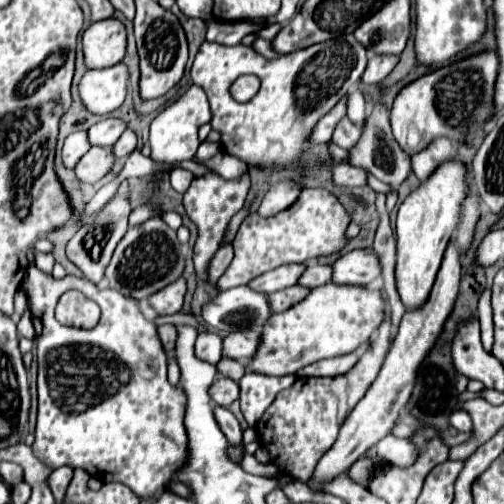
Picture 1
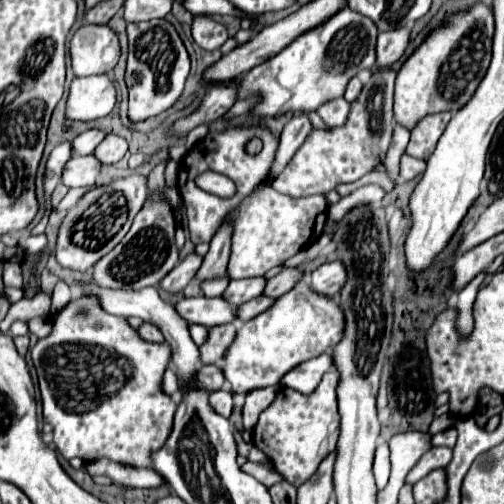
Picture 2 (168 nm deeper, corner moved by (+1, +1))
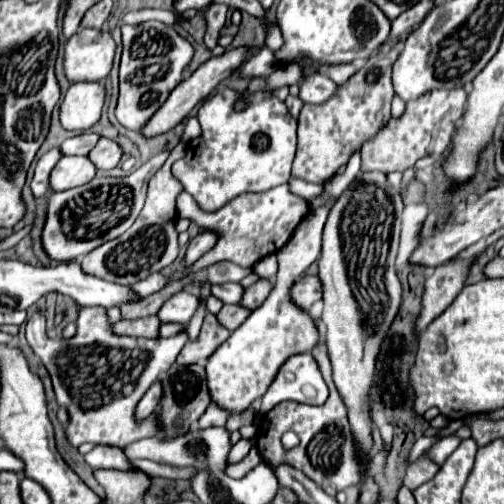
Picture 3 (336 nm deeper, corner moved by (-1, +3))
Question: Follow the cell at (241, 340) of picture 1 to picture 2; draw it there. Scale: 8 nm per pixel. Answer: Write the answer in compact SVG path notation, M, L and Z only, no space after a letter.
M234 324L212 328L210 330L210 338L206 340L206 346L200 348L202 362L204 364L218 364L224 358L224 354L228 352L228 348L232 346L234 336L236 336Z

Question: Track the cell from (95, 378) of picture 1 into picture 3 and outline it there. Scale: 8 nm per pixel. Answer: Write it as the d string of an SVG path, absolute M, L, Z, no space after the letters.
M82 308L78 314L78 332L74 338L48 338L44 332L42 316L34 316L26 328L26 340L34 354L42 360L50 372L56 400L70 412L70 424L66 436L72 446L84 442L118 446L130 444L140 438L156 436L156 414L144 422L136 422L134 408L144 392L158 380L162 370L168 370L182 346L188 342L186 330L172 338L132 338L112 334L112 324L106 318L104 308Z

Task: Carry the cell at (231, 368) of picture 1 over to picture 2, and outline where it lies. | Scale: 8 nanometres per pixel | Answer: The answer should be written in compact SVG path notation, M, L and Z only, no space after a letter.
M206 364L200 368L198 372L198 382L202 388L206 390L218 390L224 386L226 378L224 378L224 370L220 366L214 366L214 364Z

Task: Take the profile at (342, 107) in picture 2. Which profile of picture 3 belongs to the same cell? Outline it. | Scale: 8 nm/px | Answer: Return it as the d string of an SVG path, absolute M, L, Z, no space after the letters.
M318 72L312 76L308 74L298 86L300 86L300 98L308 104L322 104L338 88L328 76L318 74Z

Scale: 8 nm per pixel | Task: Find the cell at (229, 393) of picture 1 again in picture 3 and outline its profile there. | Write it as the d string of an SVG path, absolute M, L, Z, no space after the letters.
M214 404L208 406L208 410L204 412L204 416L198 420L200 428L210 428L210 426L224 426L228 420L228 412L220 412L220 408L216 408Z

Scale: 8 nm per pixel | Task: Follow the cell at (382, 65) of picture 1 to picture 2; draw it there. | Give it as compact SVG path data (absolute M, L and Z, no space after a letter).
M410 28L382 32L376 44L376 66L382 70L390 68L396 60L400 60L408 46L408 38L410 38Z

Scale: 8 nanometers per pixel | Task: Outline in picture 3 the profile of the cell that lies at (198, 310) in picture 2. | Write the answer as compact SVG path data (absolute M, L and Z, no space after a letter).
M176 292L170 296L162 308L158 310L160 322L176 322L176 324L188 324L194 310L198 308L198 296L190 292Z

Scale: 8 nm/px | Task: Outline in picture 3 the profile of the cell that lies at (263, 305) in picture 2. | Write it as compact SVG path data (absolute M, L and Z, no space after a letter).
M224 304L222 306L222 310L218 312L218 320L220 320L220 324L224 326L224 328L228 328L230 332L234 332L246 318L248 318L248 310L246 308L240 308L238 304Z

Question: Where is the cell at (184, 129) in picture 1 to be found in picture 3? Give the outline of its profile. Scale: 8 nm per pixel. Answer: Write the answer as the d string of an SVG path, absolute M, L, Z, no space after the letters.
M264 46L262 50L258 50L250 60L246 60L246 64L244 64L244 68L242 68L242 74L244 76L258 76L258 74L262 74L262 76L270 76L274 70L278 68L278 60L276 60L276 56L274 56L274 52L268 48L268 46Z

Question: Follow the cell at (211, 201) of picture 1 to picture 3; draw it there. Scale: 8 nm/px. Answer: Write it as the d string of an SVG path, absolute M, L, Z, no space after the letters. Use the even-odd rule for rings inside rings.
M222 90L208 96L200 110L198 120L202 126L202 134L188 142L186 156L172 166L172 174L182 182L184 190L190 192L202 210L216 212L234 200L240 194L248 192L266 192L274 186L286 184L290 178L290 168L296 152L296 118L290 116L284 102L280 102L270 90L256 92L238 92L238 90ZM244 100L244 108L236 110L234 104Z

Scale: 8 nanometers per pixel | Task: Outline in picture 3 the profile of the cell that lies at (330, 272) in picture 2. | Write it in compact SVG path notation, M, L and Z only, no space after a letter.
M302 276L296 280L296 284L290 288L290 300L298 306L308 310L316 300L322 298L322 284L318 276Z

